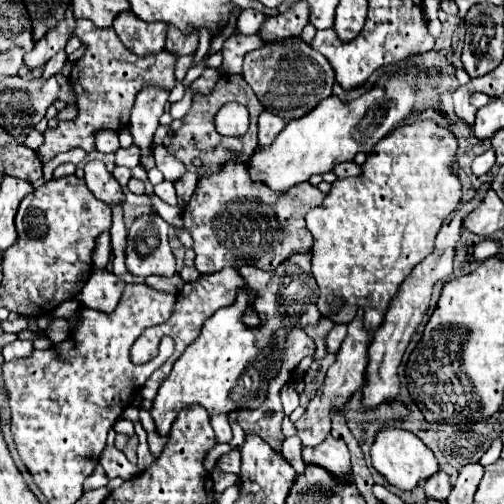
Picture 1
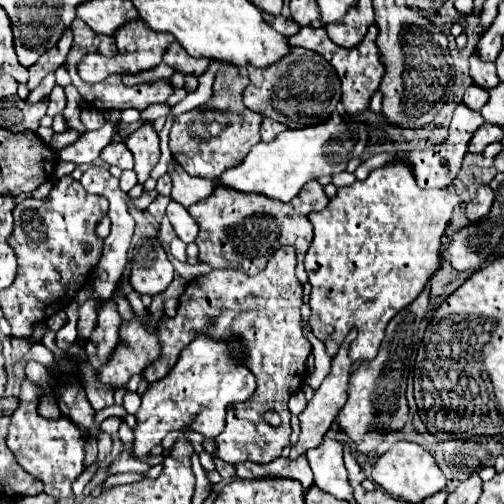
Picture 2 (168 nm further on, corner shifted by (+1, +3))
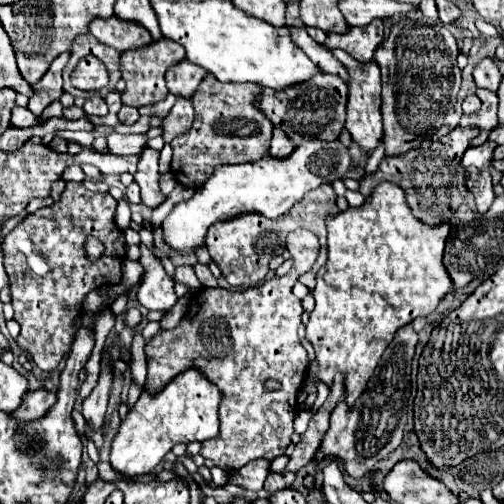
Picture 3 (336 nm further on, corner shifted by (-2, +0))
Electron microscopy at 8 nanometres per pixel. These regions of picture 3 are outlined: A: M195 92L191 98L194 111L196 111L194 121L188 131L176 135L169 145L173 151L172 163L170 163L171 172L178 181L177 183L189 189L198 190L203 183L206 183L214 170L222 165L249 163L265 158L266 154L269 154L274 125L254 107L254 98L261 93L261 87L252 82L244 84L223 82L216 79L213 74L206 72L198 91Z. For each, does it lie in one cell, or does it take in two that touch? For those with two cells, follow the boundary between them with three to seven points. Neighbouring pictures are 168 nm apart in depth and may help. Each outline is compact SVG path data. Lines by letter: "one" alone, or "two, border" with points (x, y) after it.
A: one

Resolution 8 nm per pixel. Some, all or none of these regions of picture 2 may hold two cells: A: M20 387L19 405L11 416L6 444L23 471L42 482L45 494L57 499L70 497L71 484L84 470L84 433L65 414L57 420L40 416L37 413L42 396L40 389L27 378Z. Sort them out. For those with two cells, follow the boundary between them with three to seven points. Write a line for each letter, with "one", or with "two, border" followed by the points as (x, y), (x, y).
A: one

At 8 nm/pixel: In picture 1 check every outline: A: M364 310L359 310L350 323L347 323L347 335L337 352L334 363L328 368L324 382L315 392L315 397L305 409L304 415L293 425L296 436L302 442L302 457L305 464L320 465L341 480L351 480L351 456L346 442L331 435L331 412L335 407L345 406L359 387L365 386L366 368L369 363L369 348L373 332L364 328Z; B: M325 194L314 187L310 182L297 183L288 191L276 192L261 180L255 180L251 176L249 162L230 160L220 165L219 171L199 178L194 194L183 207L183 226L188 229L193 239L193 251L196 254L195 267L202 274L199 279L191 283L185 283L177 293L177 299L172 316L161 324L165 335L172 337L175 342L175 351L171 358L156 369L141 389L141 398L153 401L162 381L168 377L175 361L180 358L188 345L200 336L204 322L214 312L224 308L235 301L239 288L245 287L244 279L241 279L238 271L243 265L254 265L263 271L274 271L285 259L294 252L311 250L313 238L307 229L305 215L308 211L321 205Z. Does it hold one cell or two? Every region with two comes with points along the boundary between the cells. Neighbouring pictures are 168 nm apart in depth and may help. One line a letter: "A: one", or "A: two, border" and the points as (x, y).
A: two, border (330, 434), (313, 446), (303, 446)
B: two, border (237, 269), (226, 266), (222, 270), (202, 275)

